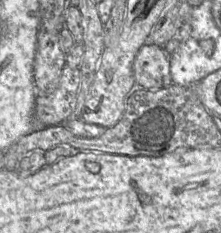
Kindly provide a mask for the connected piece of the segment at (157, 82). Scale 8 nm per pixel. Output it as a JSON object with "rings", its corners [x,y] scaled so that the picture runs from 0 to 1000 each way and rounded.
{"rings":[[[692,185],[638,197],[602,266],[611,352],[670,386],[774,365],[769,240],[738,197]]]}

